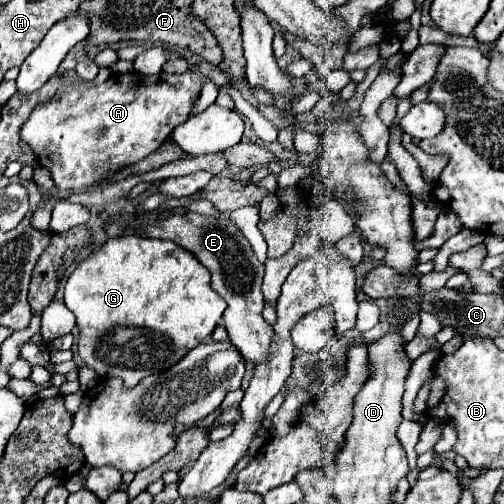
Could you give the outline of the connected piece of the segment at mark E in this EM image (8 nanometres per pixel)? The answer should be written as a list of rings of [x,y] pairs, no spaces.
[[[187,212],[183,216],[173,214],[163,220],[153,220],[141,226],[141,230],[149,238],[159,240],[173,240],[177,246],[195,254],[195,258],[211,272],[211,286],[213,290],[227,302],[227,310],[223,312],[223,322],[229,332],[229,340],[245,360],[253,364],[263,362],[269,354],[269,344],[273,338],[273,328],[263,320],[261,310],[265,306],[261,284],[265,266],[253,254],[247,238],[233,226],[229,220],[215,218],[215,216],[201,216],[195,212]]]

